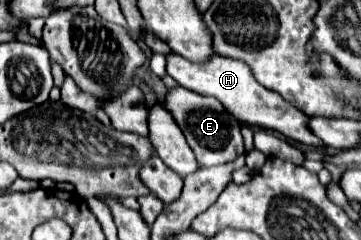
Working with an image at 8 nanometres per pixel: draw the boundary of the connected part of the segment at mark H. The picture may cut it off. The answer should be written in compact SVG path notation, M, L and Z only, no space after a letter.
M170 52L166 56L166 70L168 74L184 88L204 94L204 96L212 96L218 102L222 102L222 106L226 110L230 110L240 122L248 122L254 128L266 128L266 130L276 130L280 134L284 134L286 138L292 138L296 142L302 144L322 144L306 126L308 118L306 114L300 114L300 110L296 110L294 106L288 106L288 102L284 102L284 98L280 98L280 94L272 92L272 90L264 90L256 78L252 76L250 68L240 62L240 60L232 60L232 58L222 58L212 54L214 58L208 58L208 62L188 62L186 58L180 58L176 52Z

